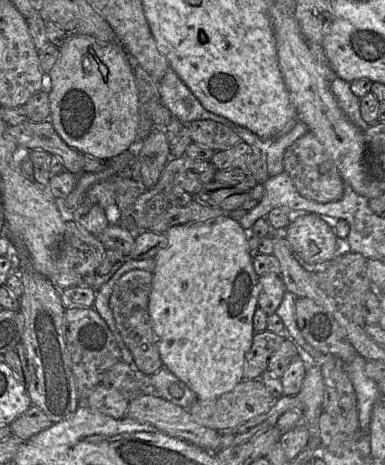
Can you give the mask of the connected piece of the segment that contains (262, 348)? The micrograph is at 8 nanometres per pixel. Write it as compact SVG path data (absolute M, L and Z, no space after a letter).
M268 330L256 332L252 345L245 355L243 363L243 378L247 380L260 379L267 370L270 356L286 339L286 333L272 333Z

